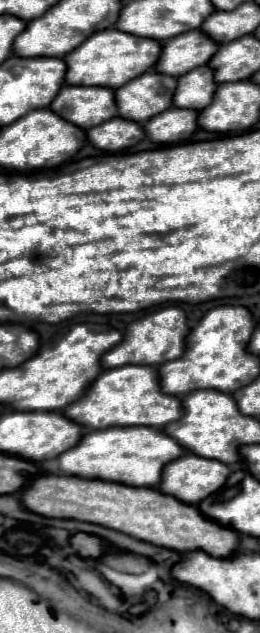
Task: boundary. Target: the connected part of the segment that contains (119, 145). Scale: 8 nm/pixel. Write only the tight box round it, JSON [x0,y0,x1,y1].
[88,117,144,151]

